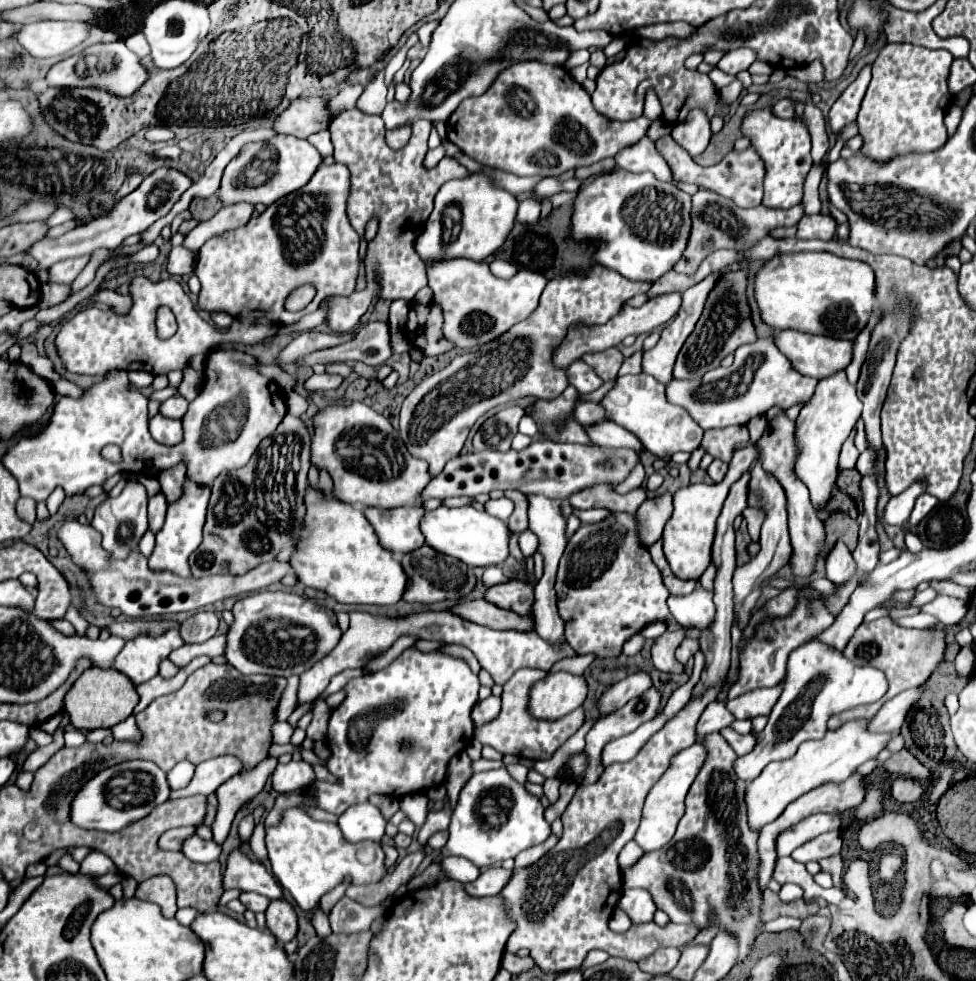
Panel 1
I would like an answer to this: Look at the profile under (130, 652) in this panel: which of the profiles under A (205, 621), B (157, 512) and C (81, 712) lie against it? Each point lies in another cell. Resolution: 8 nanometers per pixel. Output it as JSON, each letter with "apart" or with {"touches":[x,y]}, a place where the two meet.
{"A":{"touches":[180,635]},"B":"apart","C":{"touches":[125,675]}}

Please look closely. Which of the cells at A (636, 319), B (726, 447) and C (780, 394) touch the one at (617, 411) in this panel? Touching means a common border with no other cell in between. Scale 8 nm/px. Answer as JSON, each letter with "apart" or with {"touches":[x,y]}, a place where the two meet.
{"A":"apart","B":{"touches":[701,438]},"C":{"touches":[683,407]}}

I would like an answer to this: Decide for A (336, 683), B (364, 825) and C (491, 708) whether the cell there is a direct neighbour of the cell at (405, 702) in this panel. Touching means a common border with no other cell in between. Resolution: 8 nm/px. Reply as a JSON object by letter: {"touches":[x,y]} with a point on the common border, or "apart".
{"A":{"touches":[353,678]},"B":{"touches":[353,804]},"C":{"touches":[471,714]}}

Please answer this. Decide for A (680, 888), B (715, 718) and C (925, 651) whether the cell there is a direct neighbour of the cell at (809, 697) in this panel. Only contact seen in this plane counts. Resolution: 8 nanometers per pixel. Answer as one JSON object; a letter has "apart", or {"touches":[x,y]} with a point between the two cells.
{"A":{"touches":[734,772]},"B":"apart","C":{"touches":[868,665]}}

